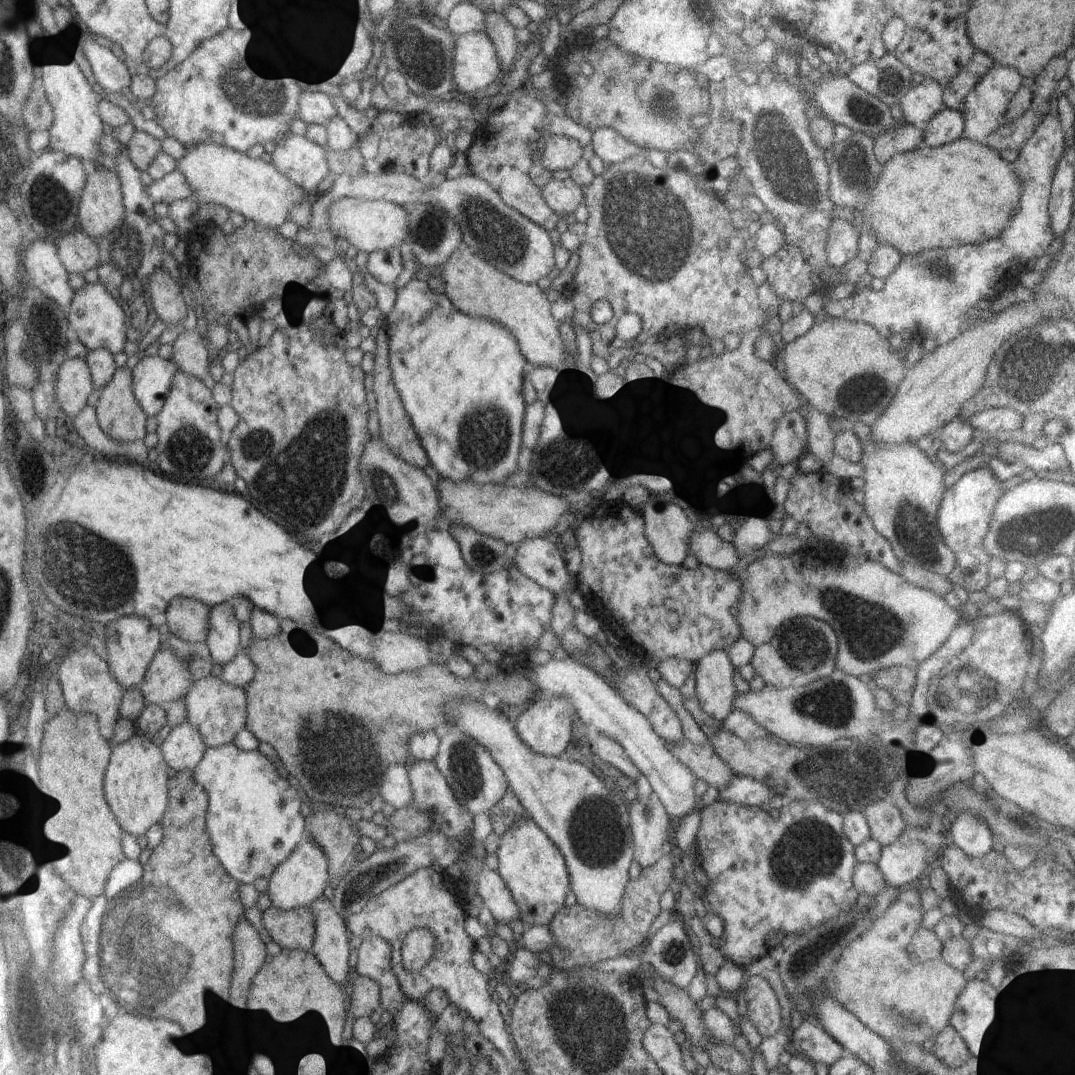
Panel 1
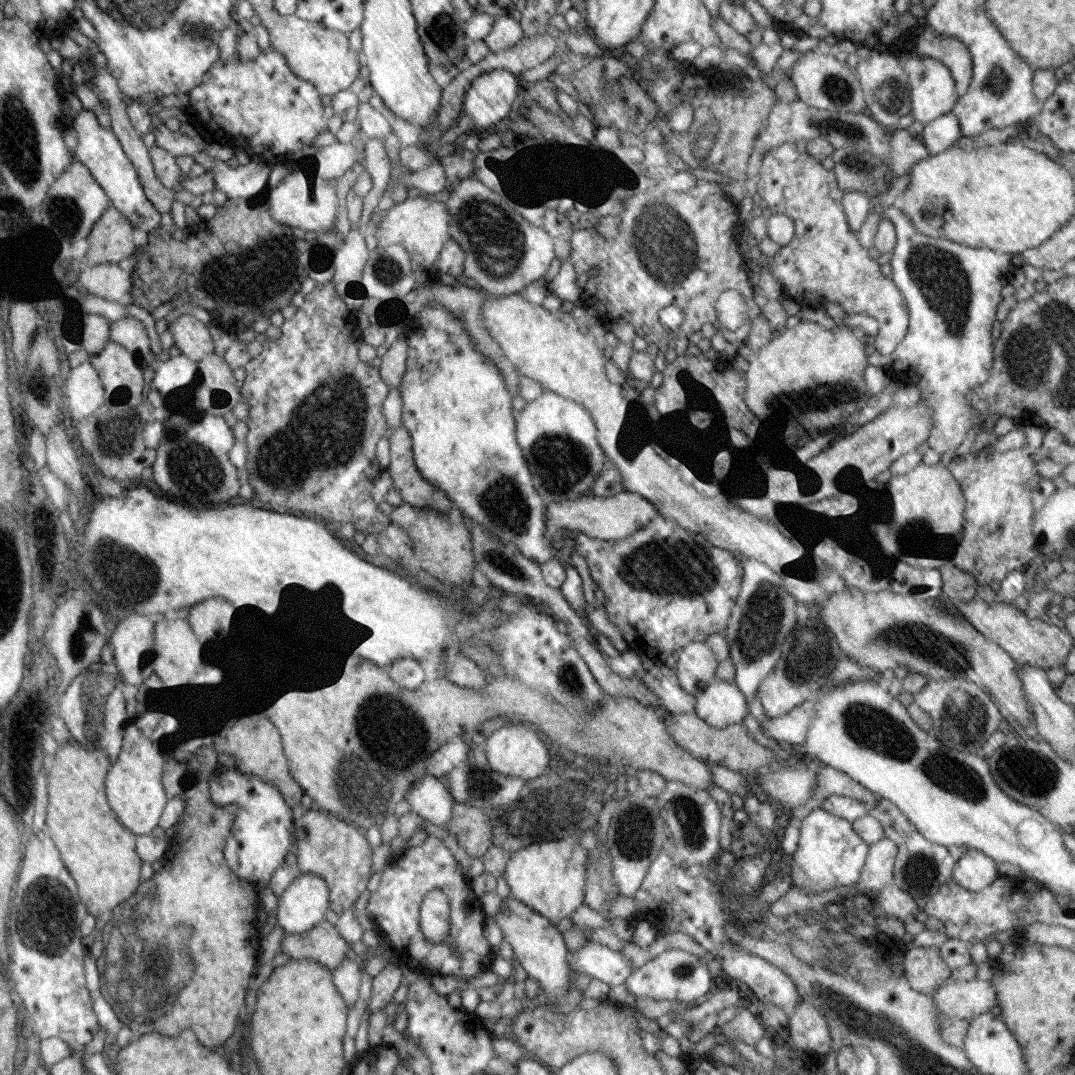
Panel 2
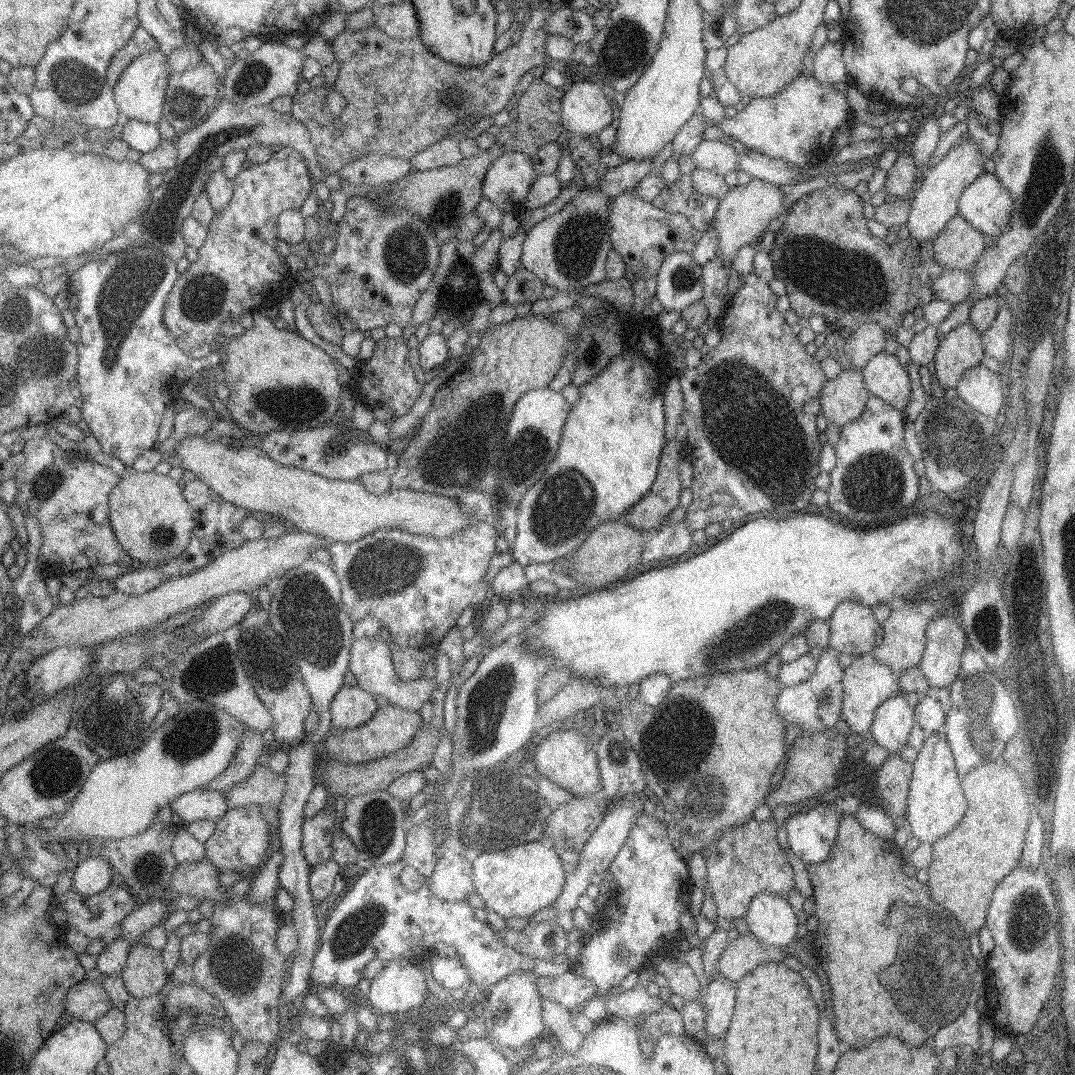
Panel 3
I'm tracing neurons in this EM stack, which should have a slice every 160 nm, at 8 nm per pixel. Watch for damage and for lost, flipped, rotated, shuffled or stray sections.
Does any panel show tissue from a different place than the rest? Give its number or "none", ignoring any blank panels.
none

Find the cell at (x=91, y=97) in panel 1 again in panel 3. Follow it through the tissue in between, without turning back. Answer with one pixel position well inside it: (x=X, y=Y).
(x=936, y=204)

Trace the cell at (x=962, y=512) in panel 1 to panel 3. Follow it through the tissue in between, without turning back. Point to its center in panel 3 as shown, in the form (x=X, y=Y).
(x=70, y=497)

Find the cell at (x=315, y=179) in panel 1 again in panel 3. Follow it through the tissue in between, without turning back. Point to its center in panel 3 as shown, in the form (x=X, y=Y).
(x=718, y=157)

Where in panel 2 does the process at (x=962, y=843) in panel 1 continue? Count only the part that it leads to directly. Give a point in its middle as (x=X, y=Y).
(x=972, y=871)

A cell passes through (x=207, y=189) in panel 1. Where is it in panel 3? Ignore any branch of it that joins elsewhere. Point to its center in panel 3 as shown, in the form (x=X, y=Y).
(x=743, y=215)

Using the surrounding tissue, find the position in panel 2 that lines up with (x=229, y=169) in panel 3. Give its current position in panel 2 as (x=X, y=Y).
(x=845, y=169)

